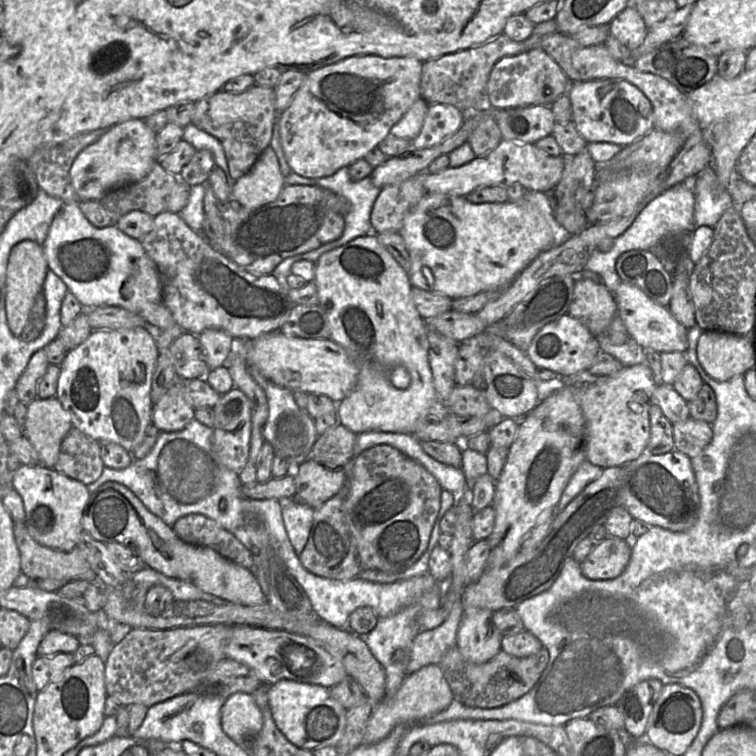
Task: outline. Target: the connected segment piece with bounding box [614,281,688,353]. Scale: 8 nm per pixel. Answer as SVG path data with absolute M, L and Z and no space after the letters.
M621 282L614 293L617 316L622 320L629 335L644 349L659 353L682 352L688 348L688 329L672 315L668 307L655 303L638 287Z

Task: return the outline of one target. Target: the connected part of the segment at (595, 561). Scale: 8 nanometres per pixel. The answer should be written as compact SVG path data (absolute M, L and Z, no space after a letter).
M606 537L594 545L580 563L582 574L589 580L609 580L618 577L628 565L631 549L626 541Z

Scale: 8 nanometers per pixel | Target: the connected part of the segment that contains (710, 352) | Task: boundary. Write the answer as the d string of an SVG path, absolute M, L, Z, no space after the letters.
M720 331L701 334L697 358L704 371L718 382L744 375L753 366L753 350L748 337Z

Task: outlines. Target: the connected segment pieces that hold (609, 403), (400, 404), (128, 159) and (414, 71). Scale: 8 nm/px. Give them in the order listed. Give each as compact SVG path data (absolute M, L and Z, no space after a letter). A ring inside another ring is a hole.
M647 363L626 366L602 382L582 385L581 409L586 420L584 450L590 463L603 469L622 466L646 452L650 440L649 410L655 388Z
M375 233L355 238L347 244L330 250L315 262L315 278L313 281L317 286L318 304L325 310L330 325L330 339L342 346L359 366L358 380L355 388L342 401L337 403L336 414L338 423L342 424L352 432L360 434L369 431L383 431L394 433L414 434L416 423L427 416L437 400L437 394L433 383L433 375L429 363L426 320L417 311L412 299L412 287L409 274L399 265L391 254L380 244ZM395 366L404 366L410 374L410 385L406 389L398 389L389 380L389 371Z
M143 119L116 124L75 158L70 179L79 202L99 201L109 191L145 178L158 161L156 134Z
M360 55L308 72L279 118L281 145L292 172L312 179L331 176L339 169L363 159L371 150L377 148L415 101L422 98L422 67L423 62L414 57Z

